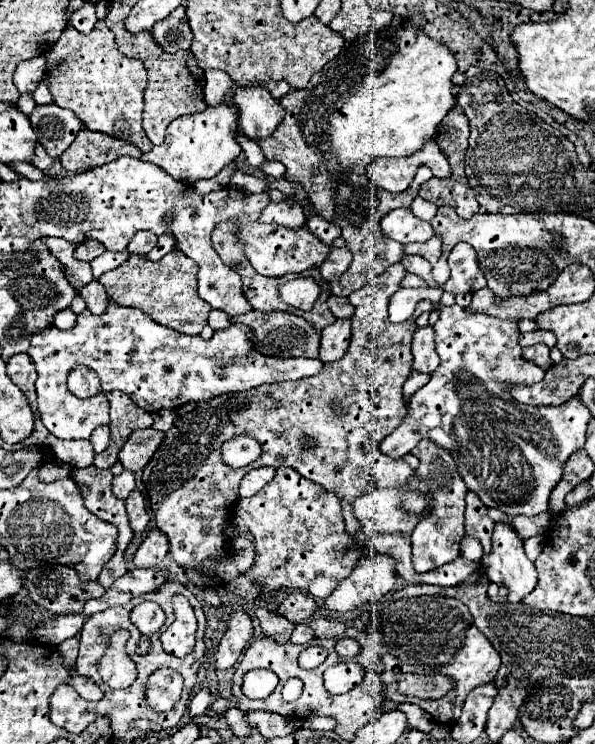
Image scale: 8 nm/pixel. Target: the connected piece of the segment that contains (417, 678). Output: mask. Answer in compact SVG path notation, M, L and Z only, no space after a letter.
M410 674L400 678L400 692L406 696L420 696L422 699L440 699L448 694L454 686L443 674Z

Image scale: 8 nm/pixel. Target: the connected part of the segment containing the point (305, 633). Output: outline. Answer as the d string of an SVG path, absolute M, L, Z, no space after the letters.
M302 622L302 624L296 624L290 642L294 642L294 644L308 644L308 640L312 640L312 638L314 638L312 628L306 622Z

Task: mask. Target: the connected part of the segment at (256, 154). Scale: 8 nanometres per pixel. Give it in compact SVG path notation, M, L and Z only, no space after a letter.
M238 132L238 144L240 144L240 148L242 148L242 152L246 154L246 158L248 158L248 162L252 164L252 166L256 166L256 168L260 168L264 162L266 162L266 158L264 158L264 154L262 154L262 150L260 150L260 146L254 142L254 140L250 140L250 138L246 138L246 136L242 136L240 132Z

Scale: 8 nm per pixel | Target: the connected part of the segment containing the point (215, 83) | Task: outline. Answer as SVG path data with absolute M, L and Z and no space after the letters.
M206 70L206 86L204 98L208 106L216 106L218 102L226 102L226 96L236 88L234 80L222 70Z

